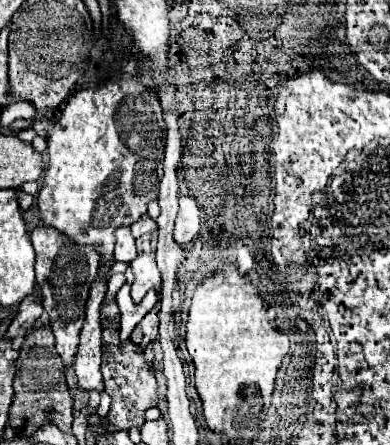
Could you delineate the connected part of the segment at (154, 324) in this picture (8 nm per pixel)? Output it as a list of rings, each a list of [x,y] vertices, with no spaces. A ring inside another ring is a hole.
[[[153,308],[131,332],[131,340],[141,346],[147,348],[155,338],[157,338],[157,328],[159,328],[159,318],[157,318],[157,308]]]

